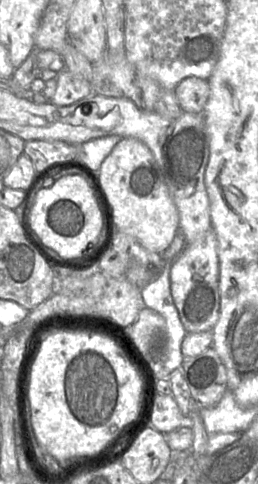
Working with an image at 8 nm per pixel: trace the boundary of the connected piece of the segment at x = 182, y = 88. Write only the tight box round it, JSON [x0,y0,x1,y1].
[174,76,209,113]

